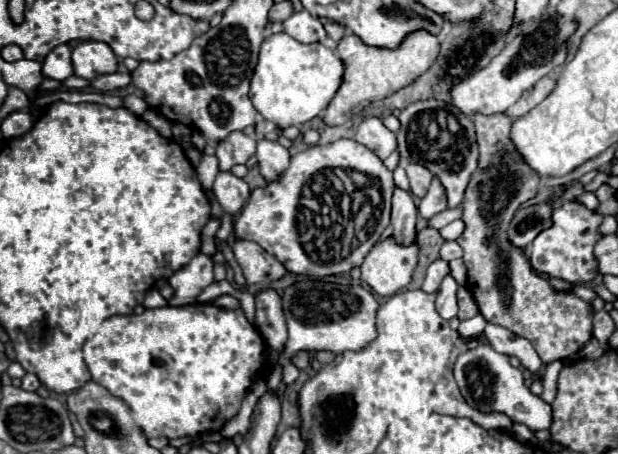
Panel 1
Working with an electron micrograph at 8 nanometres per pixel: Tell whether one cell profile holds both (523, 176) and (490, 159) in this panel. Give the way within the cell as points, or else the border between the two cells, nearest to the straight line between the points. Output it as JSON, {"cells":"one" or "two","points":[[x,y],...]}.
{"cells":"one","points":[[507,174]]}

